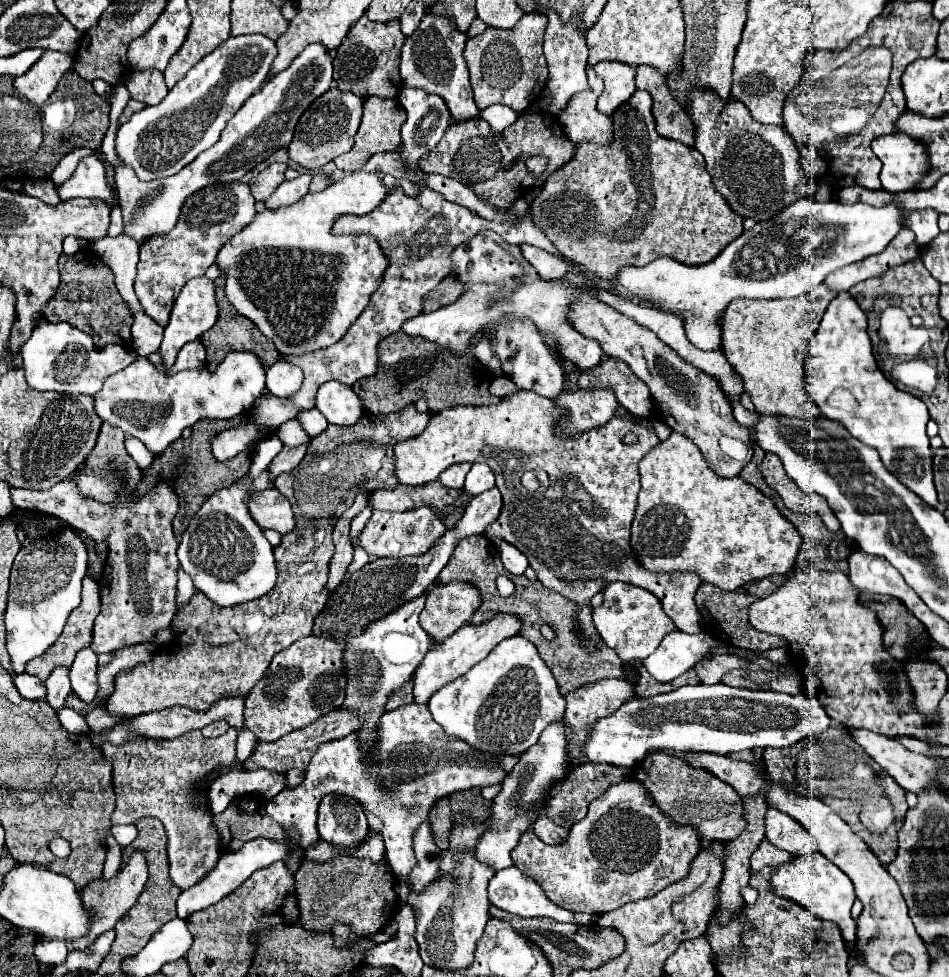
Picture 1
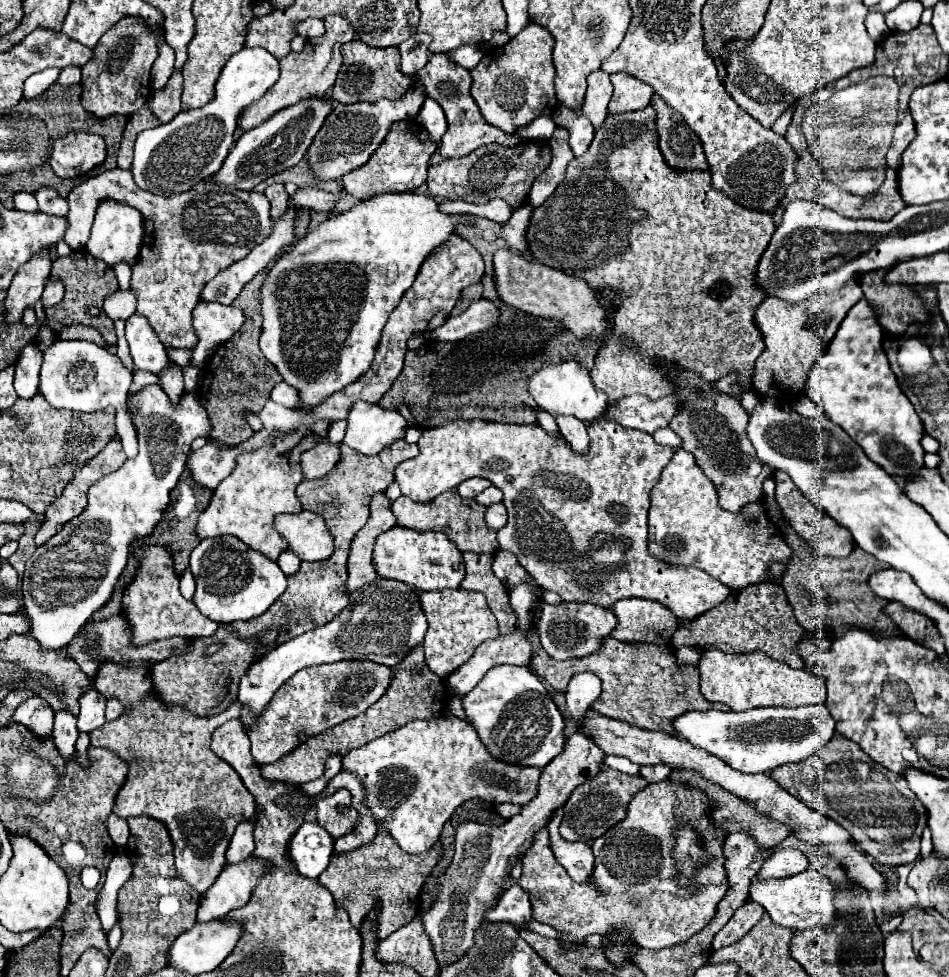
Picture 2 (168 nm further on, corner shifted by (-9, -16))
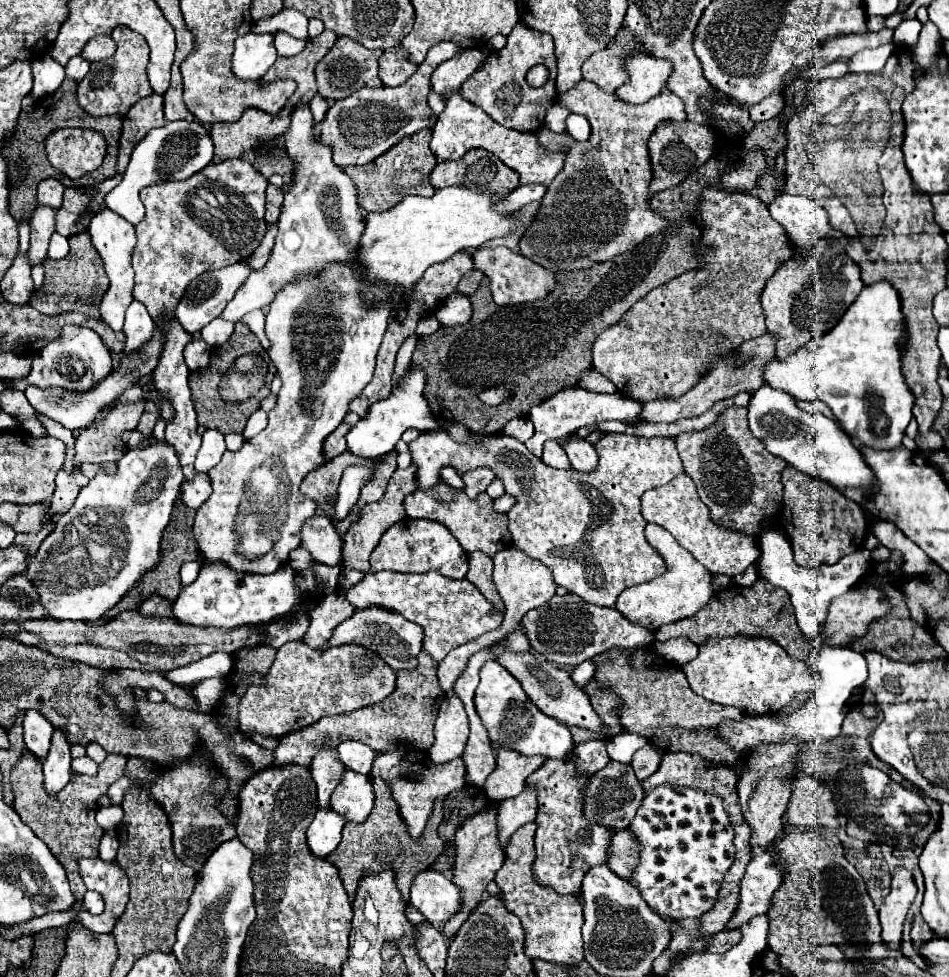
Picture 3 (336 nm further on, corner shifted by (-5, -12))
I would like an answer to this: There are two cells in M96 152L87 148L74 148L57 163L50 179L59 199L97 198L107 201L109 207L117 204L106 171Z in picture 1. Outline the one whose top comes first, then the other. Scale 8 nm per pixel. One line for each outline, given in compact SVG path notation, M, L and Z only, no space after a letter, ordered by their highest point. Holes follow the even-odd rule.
M74 148L70 150L69 153L65 154L57 163L55 169L53 169L50 177L52 183L56 185L65 182L65 180L73 175L73 171L75 171L81 158L92 155L93 153L95 153L93 150L87 148Z
M96 152L81 158L73 175L63 183L54 185L59 199L97 198L107 201L109 207L117 204L112 187L106 179L106 171Z

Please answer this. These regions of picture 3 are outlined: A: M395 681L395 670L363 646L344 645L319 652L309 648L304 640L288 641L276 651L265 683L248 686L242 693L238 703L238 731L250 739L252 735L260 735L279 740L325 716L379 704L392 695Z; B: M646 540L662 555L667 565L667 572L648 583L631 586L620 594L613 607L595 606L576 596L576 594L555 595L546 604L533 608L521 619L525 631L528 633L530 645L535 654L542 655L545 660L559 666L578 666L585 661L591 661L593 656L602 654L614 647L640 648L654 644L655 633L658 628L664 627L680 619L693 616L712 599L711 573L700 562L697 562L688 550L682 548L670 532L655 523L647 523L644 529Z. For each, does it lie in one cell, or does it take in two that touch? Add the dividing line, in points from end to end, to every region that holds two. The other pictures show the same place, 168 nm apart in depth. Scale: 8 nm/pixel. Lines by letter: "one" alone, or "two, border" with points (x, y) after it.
A: one
B: two, border (612, 607), (615, 607), (628, 620), (654, 633)

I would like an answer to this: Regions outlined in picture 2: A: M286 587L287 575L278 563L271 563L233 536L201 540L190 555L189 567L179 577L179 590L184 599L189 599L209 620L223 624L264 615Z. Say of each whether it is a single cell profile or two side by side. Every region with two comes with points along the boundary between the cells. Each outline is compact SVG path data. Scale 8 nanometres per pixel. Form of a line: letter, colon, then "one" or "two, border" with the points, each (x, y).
A: two, border (189, 567), (194, 578), (194, 593), (190, 600)

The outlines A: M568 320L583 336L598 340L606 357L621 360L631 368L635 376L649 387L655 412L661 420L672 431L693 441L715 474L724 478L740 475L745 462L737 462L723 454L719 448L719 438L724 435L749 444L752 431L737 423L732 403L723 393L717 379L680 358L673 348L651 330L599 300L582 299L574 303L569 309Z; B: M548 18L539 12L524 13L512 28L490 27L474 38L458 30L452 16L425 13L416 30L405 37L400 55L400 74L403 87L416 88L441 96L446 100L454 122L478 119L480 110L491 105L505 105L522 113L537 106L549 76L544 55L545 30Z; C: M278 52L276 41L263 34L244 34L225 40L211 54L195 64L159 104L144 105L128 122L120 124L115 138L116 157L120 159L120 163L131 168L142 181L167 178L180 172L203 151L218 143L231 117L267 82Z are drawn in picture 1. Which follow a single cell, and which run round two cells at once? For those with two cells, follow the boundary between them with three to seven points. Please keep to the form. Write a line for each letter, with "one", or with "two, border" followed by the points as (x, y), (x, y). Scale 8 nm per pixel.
A: one
B: two, border (468, 38), (463, 49), (463, 59), (468, 70), (473, 101), (480, 109)
C: one

